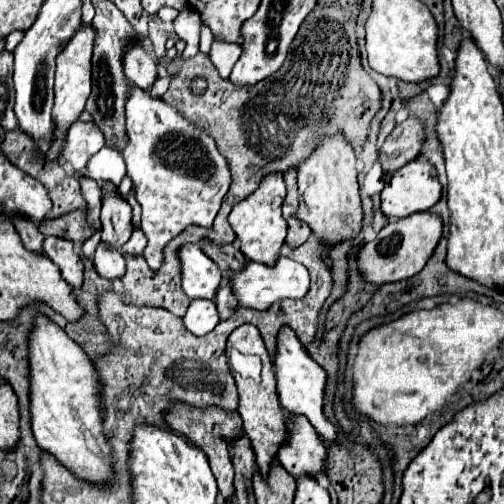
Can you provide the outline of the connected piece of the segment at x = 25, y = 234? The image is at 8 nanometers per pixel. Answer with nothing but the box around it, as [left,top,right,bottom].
[11,215,45,251]

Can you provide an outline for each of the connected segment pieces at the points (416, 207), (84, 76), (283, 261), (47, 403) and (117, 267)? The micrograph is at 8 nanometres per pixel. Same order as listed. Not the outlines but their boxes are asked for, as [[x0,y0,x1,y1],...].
[[381,159,441,219],[53,23,95,139],[227,257,309,309],[27,313,111,483],[93,241,125,279]]

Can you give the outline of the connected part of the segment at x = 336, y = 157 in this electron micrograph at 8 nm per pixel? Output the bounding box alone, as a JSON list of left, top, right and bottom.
[297,131,361,247]

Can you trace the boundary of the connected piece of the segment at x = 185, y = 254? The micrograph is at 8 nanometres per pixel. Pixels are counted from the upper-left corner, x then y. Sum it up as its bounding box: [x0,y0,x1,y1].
[177,243,221,299]

